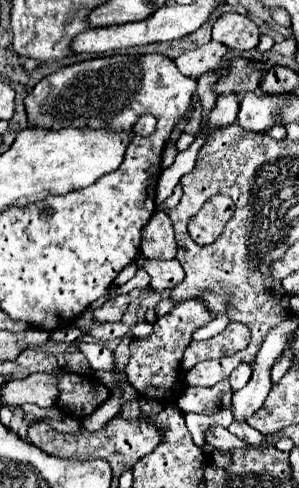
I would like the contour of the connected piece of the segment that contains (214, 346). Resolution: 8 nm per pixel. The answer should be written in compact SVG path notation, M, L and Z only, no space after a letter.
M231 322L221 334L217 334L209 340L201 340L201 342L193 340L183 354L181 366L183 366L183 370L191 370L197 362L233 356L235 352L239 352L241 347L247 346L249 341L249 328L241 322Z

